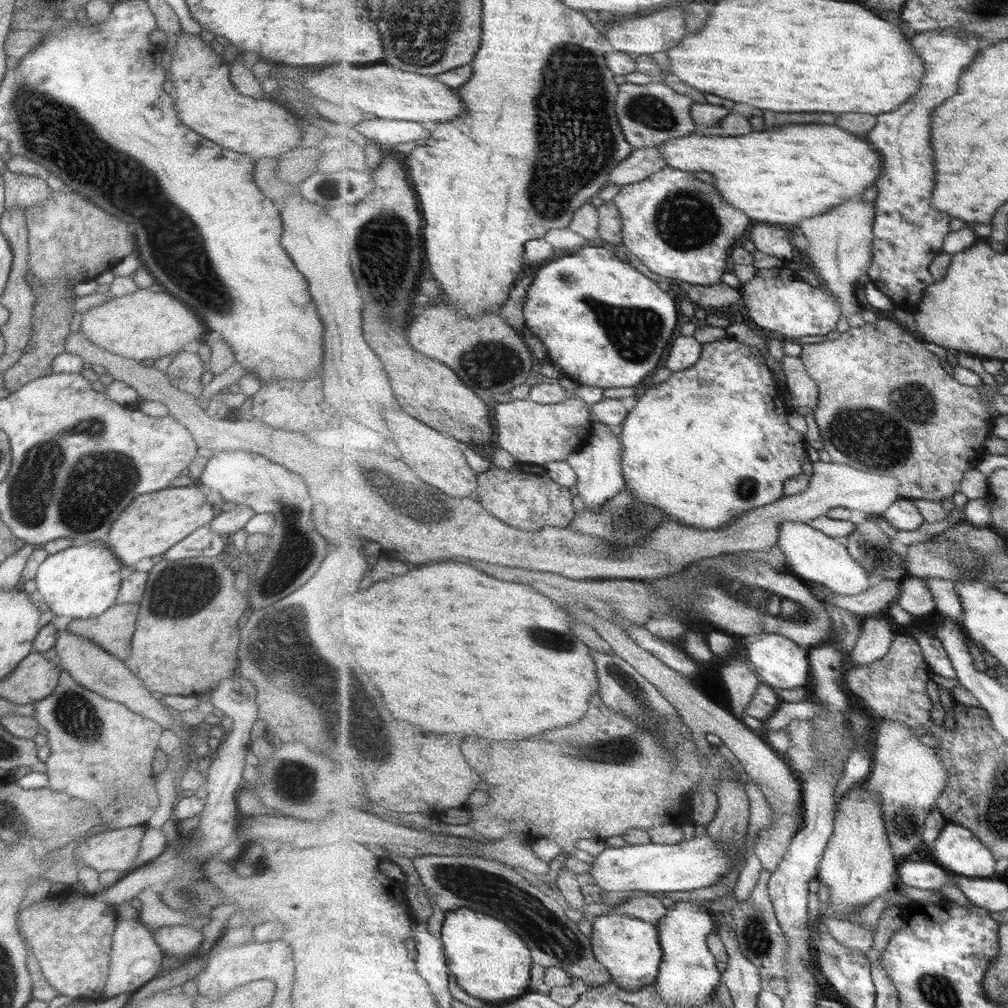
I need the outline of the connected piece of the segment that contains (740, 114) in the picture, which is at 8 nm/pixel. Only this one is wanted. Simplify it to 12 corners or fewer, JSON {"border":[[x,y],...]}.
{"border":[[736,105],[720,125],[698,128],[708,136],[752,134],[754,108]]}

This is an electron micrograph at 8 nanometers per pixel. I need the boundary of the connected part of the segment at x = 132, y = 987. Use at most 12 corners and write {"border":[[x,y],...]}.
{"border":[[118,919],[104,998],[136,992],[164,951],[140,920]]}

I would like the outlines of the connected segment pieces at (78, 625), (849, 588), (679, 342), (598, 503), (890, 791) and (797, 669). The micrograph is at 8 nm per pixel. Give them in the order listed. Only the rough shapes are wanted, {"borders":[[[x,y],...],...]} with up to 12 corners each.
{"borders":[[[139,603],[114,604],[67,630],[120,660],[132,651]],[[784,522],[791,573],[844,596],[872,587],[848,547],[813,524]],[[694,335],[673,342],[667,368],[674,373],[691,369],[704,356]],[[598,421],[568,462],[600,510],[627,488],[618,430]],[[883,719],[868,792],[900,861],[924,844],[950,770],[921,731]],[[780,633],[749,641],[750,662],[776,690],[806,686],[810,652]]]}

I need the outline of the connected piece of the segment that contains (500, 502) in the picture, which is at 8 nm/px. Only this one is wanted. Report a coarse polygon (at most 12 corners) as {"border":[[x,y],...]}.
{"border":[[521,462],[478,473],[480,501],[520,530],[570,527],[574,492]]}

